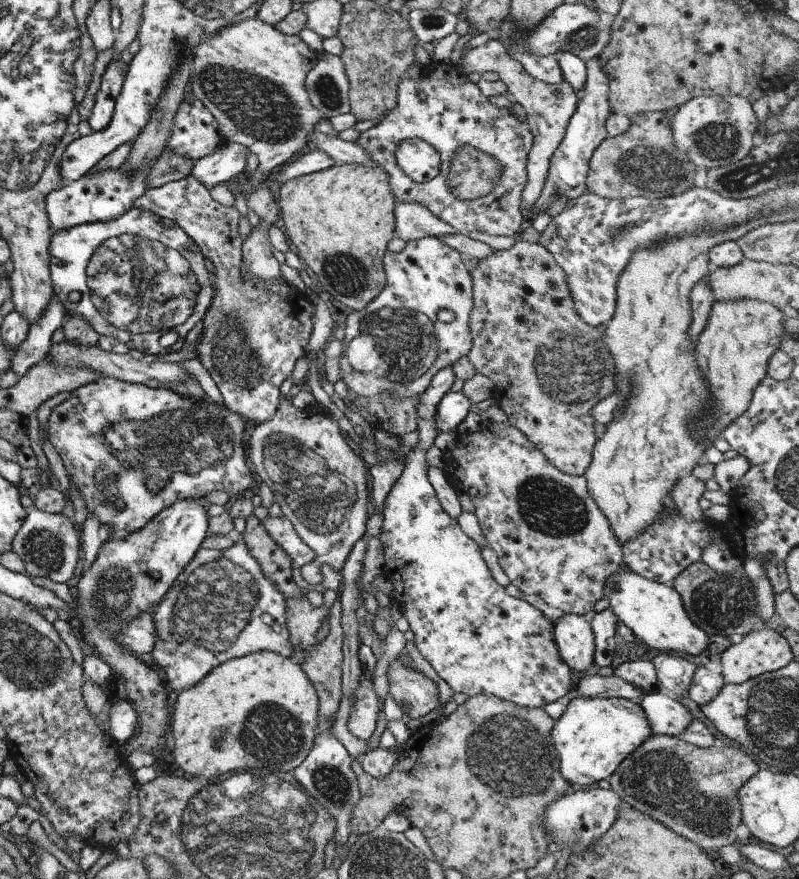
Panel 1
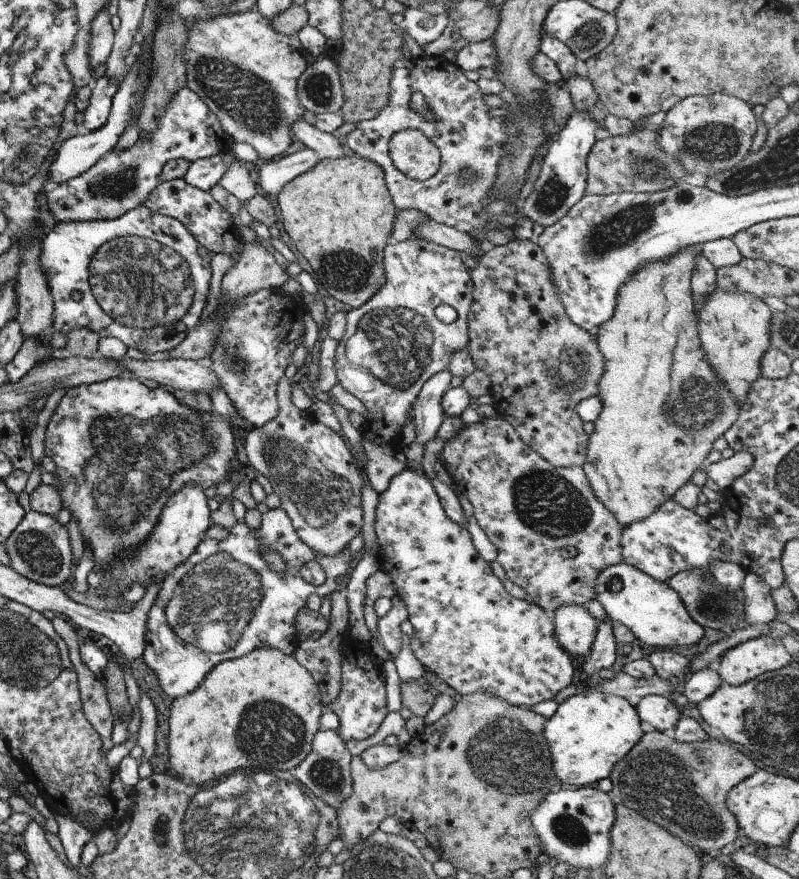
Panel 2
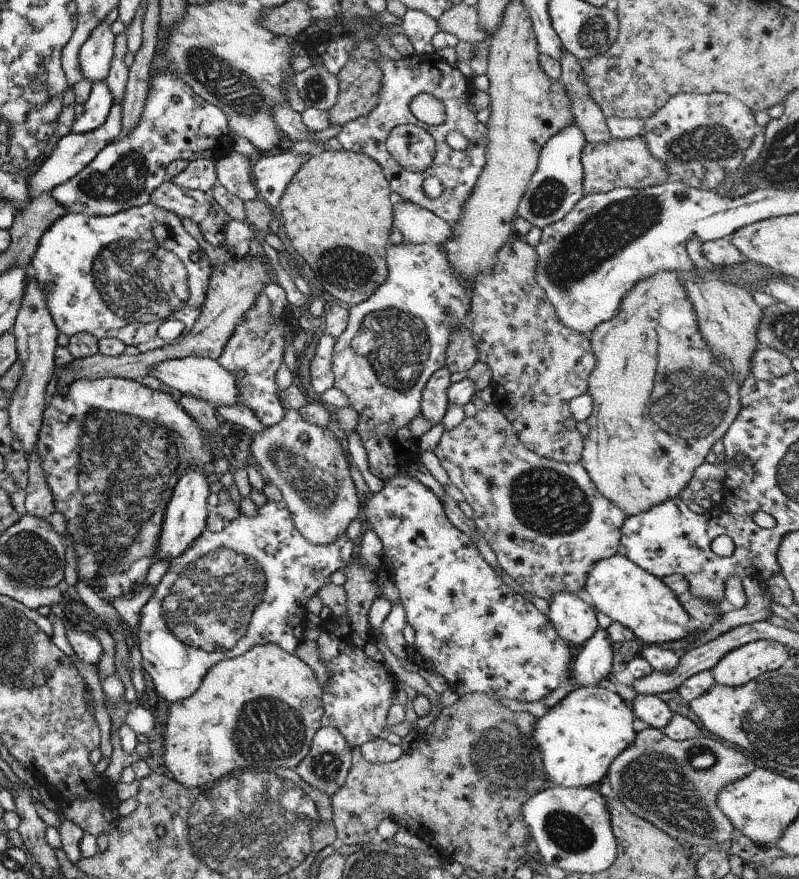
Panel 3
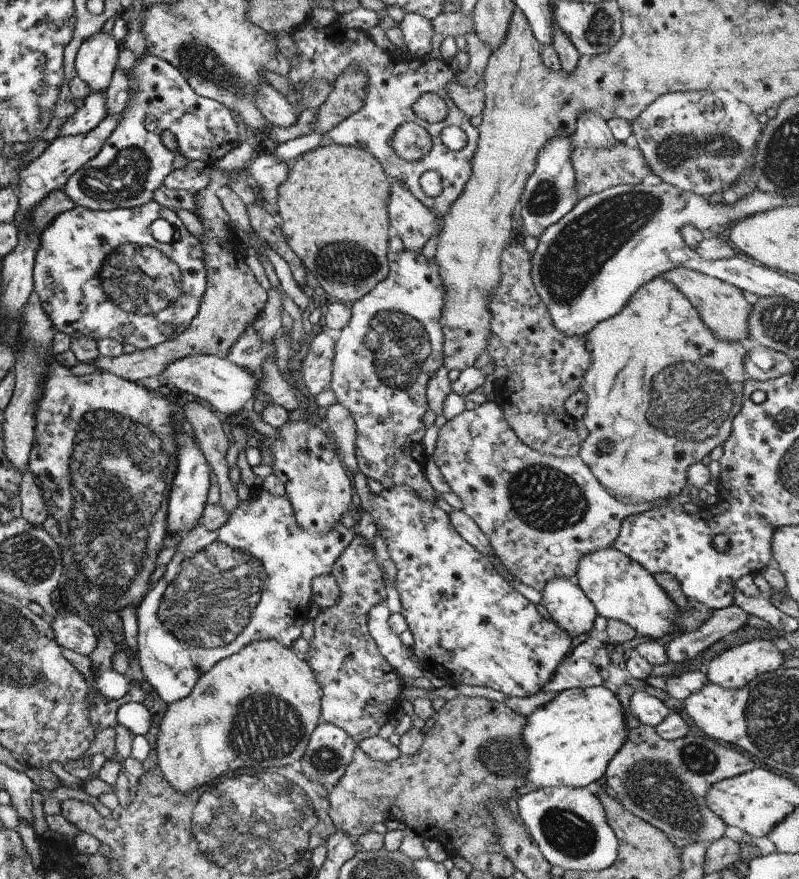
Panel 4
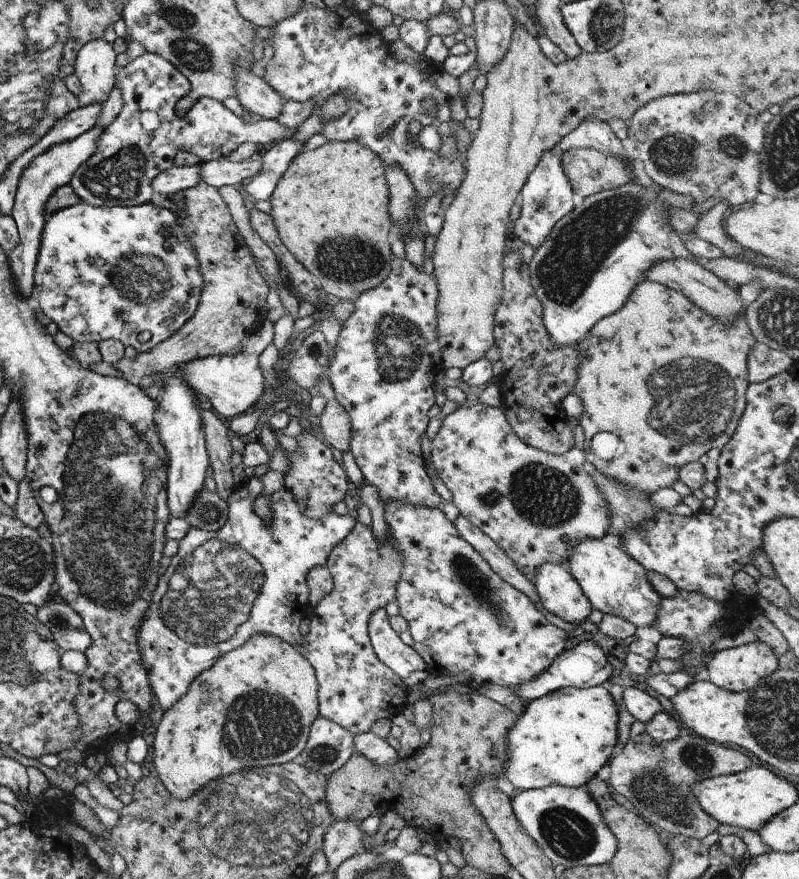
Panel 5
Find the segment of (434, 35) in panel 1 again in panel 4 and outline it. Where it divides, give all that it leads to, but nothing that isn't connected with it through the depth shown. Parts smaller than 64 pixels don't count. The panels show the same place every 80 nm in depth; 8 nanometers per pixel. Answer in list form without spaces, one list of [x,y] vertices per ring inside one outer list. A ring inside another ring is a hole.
[[[405,13],[397,26],[402,32],[410,56],[429,56],[431,50],[429,40],[435,32],[428,18],[423,18],[417,13]]]

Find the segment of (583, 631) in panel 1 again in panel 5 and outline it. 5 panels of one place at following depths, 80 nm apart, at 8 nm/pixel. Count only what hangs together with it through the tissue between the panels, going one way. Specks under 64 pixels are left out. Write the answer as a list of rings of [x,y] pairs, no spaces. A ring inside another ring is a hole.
[[[543,563],[534,574],[532,585],[535,587],[538,601],[547,612],[551,612],[569,624],[579,624],[589,628],[587,616],[589,616],[592,606],[566,566]]]

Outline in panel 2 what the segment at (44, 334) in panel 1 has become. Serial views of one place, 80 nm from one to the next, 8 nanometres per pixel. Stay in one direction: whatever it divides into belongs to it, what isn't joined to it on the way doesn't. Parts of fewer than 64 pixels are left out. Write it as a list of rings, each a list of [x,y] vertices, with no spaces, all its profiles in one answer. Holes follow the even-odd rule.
[[[24,338],[15,356],[3,366],[7,382],[17,382],[33,366],[45,361],[48,356],[48,348],[42,345],[36,338]]]

